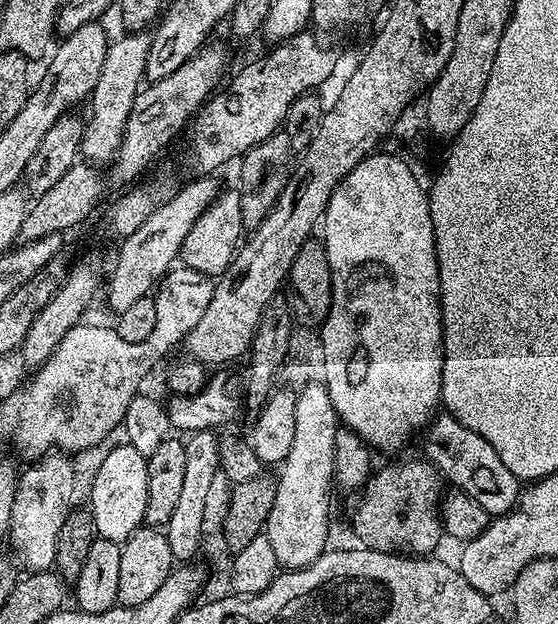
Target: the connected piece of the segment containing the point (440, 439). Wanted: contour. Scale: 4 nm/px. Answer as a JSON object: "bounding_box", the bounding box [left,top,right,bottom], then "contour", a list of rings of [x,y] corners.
{"bounding_box":[424,414,522,517],"contour":[[[446,414],[438,415],[426,429],[424,457],[442,473],[444,479],[458,491],[473,498],[490,517],[504,516],[514,511],[522,491],[522,483],[516,478],[497,450],[479,434],[463,426]]]}

